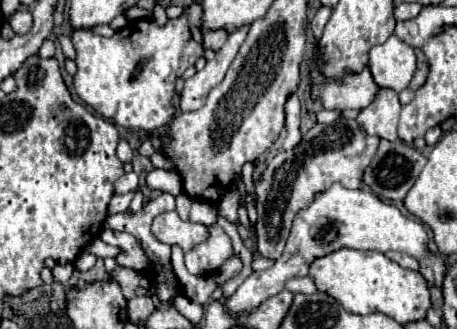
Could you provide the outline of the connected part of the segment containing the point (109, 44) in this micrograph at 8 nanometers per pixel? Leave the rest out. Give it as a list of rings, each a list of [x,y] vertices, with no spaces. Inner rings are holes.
[[[192,2],[188,8],[184,8],[182,16],[168,20],[164,26],[158,26],[152,18],[130,20],[110,38],[98,36],[86,28],[74,30],[72,42],[76,48],[78,66],[74,88],[78,96],[98,114],[114,120],[118,126],[136,130],[156,130],[168,126],[178,112],[174,102],[176,78],[188,66],[194,66],[206,50],[218,52],[228,40],[228,32],[224,28],[204,28],[202,16],[202,4]],[[192,28],[200,30],[202,42],[192,38]]]

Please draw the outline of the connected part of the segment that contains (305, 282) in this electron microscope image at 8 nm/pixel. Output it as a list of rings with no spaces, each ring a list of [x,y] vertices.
[[[294,278],[294,280],[288,280],[286,282],[286,288],[290,290],[290,292],[302,292],[302,294],[314,294],[316,292],[316,286],[314,286],[314,282],[312,282],[312,278]]]

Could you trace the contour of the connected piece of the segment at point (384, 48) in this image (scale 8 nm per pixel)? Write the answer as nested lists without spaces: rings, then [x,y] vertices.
[[[390,36],[384,44],[378,44],[370,50],[368,68],[380,88],[392,88],[400,92],[408,88],[416,70],[414,48],[410,48],[398,36]]]

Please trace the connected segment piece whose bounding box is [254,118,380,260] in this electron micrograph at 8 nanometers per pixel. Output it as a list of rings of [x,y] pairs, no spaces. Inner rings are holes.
[[[338,118],[332,124],[316,124],[310,128],[300,144],[290,152],[282,150],[272,160],[256,182],[256,212],[258,220],[254,224],[256,244],[262,256],[278,258],[286,246],[288,234],[292,230],[294,216],[308,208],[316,194],[326,192],[334,182],[340,182],[344,188],[360,188],[362,174],[378,150],[378,136],[368,136],[356,120]]]

